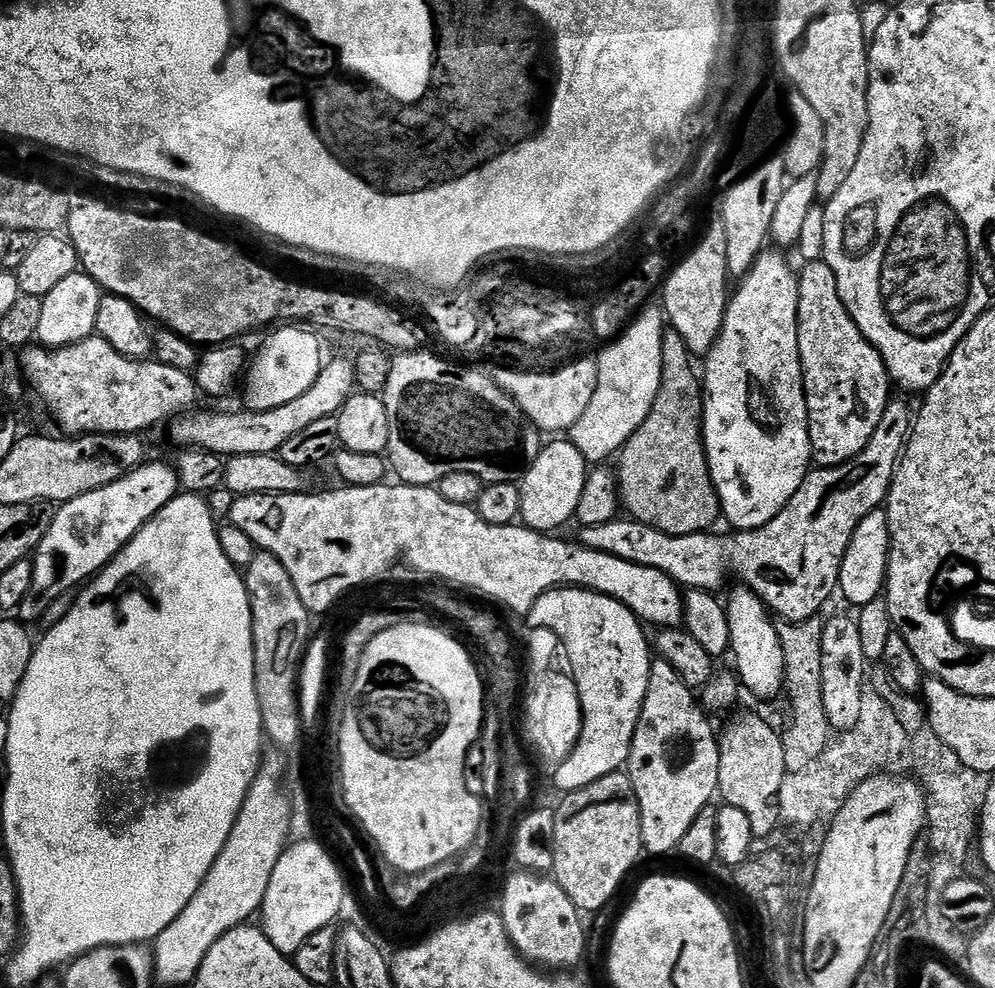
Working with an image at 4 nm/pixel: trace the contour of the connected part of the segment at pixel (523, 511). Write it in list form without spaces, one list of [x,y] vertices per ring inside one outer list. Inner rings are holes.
[[[556,438],[553,444],[545,443],[540,449],[538,458],[534,458],[524,471],[523,480],[519,481],[522,494],[522,506],[520,507],[520,520],[535,532],[555,533],[556,528],[563,526],[567,520],[571,521],[578,510],[578,498],[582,498],[582,486],[586,486],[586,478],[590,471],[589,461],[572,445],[571,439]]]

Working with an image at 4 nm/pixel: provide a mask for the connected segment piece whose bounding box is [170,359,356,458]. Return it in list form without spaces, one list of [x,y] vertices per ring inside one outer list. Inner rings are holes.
[[[329,359],[320,369],[318,378],[302,398],[278,406],[278,410],[265,412],[185,412],[171,421],[172,440],[180,448],[205,448],[222,457],[238,454],[276,454],[282,442],[287,442],[294,434],[313,422],[327,416],[335,416],[356,388],[356,369],[353,361]]]

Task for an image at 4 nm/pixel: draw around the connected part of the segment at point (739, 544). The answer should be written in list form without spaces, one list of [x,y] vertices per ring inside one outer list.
[[[889,399],[886,410],[882,414],[882,422],[878,422],[878,430],[874,430],[866,447],[845,464],[833,468],[817,467],[809,471],[802,486],[798,486],[794,498],[790,498],[785,508],[761,528],[751,528],[749,532],[737,531],[732,534],[736,536],[715,536],[715,531],[712,530],[671,536],[662,534],[662,530],[654,530],[654,526],[646,526],[631,518],[617,518],[610,522],[602,522],[598,526],[581,527],[580,536],[578,535],[579,543],[599,552],[614,554],[614,558],[622,558],[638,566],[650,566],[654,570],[662,570],[662,574],[669,576],[684,590],[697,588],[719,593],[720,587],[731,576],[737,576],[740,579],[737,581],[754,594],[758,594],[760,601],[768,605],[781,621],[800,624],[821,615],[820,607],[831,598],[832,592],[834,596],[837,591],[842,558],[850,546],[850,538],[858,522],[862,522],[866,514],[870,514],[887,501],[888,491],[896,473],[896,465],[900,463],[913,420],[913,413],[911,411],[908,413],[906,401]]]

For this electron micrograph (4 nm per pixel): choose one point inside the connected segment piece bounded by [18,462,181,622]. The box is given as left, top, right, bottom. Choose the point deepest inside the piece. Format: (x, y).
(85, 534)

